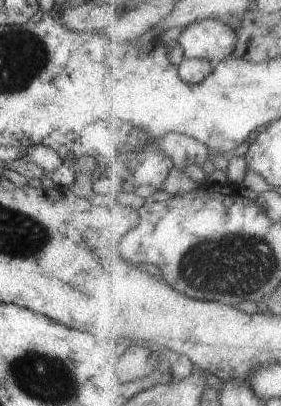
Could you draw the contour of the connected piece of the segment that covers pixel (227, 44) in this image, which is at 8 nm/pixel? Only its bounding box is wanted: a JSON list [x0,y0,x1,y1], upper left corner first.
[179,17,240,63]

